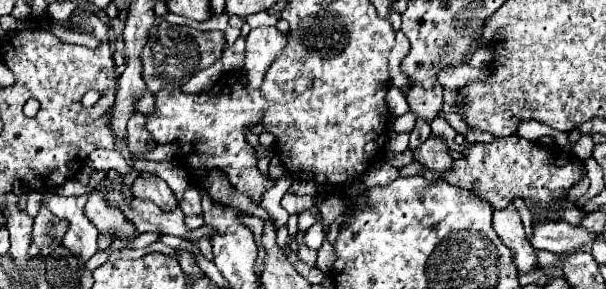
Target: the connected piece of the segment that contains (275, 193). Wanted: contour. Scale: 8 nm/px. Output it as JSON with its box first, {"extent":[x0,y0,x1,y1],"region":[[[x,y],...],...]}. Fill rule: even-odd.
{"extent":[261,176,292,229],"region":[[[283,176],[277,180],[271,189],[267,189],[263,193],[263,197],[261,197],[261,207],[267,209],[267,213],[275,219],[275,227],[277,229],[285,227],[285,223],[289,219],[289,213],[279,205],[279,201],[281,201],[281,197],[285,195],[285,191],[289,189],[291,184],[292,178],[290,176]]]}

